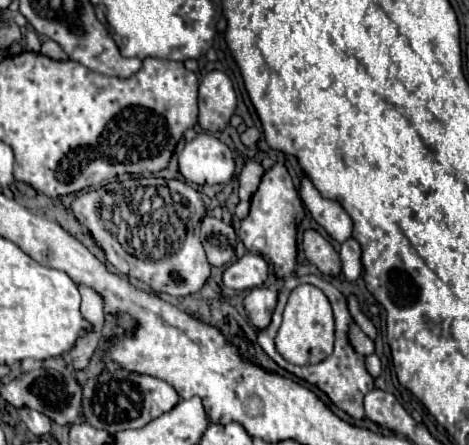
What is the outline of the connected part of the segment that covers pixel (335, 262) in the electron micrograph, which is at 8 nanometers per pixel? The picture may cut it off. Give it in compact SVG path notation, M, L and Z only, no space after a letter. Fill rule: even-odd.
M307 230L303 234L303 250L305 258L319 268L325 276L339 276L341 274L341 260L331 242L327 242L319 232Z

